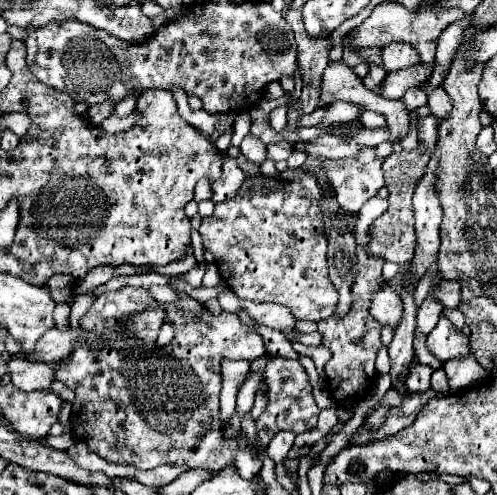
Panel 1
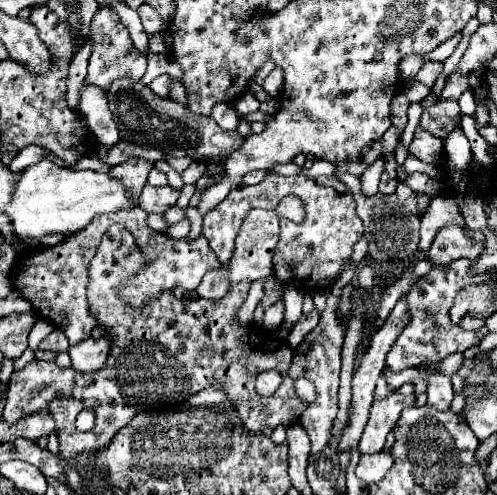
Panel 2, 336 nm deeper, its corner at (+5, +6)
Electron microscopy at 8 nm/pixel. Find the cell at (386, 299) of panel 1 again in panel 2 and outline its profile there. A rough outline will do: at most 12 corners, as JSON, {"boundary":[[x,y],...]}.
{"boundary":[[419,366],[427,382],[427,402],[447,410],[453,400],[451,378]]}

